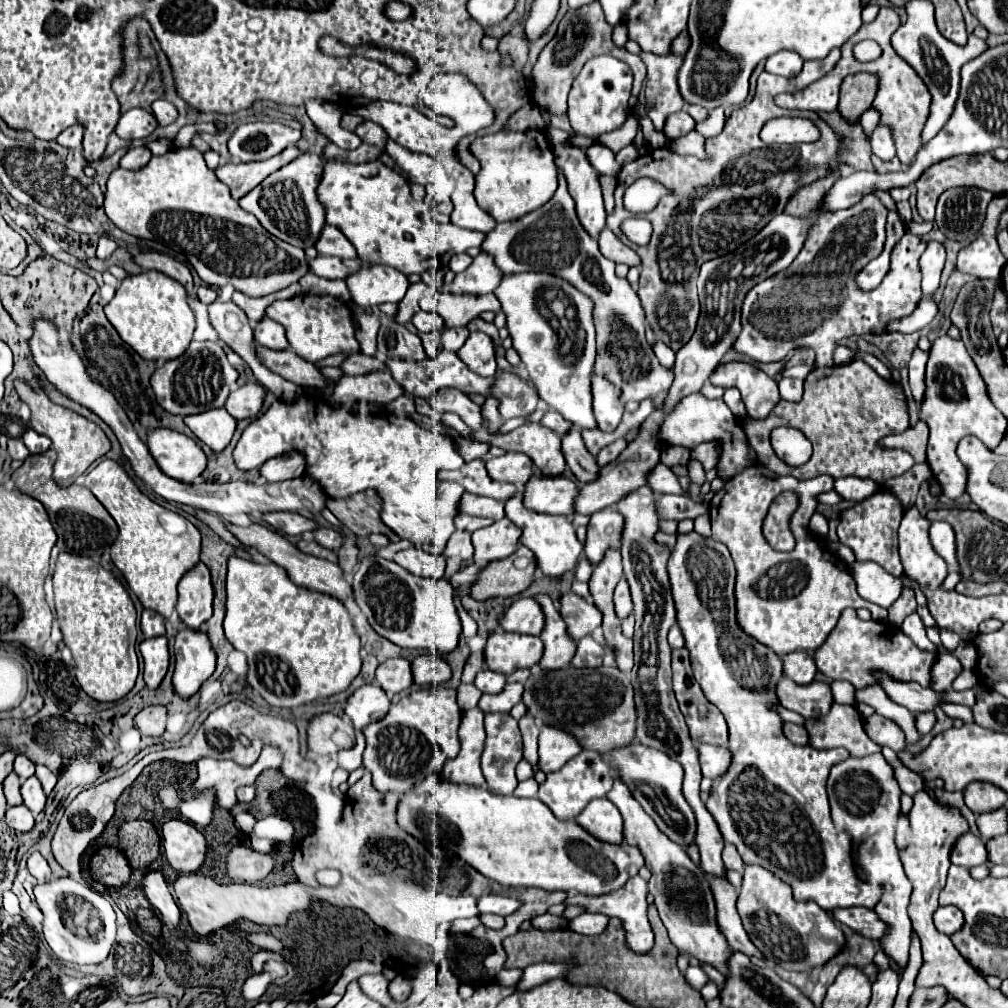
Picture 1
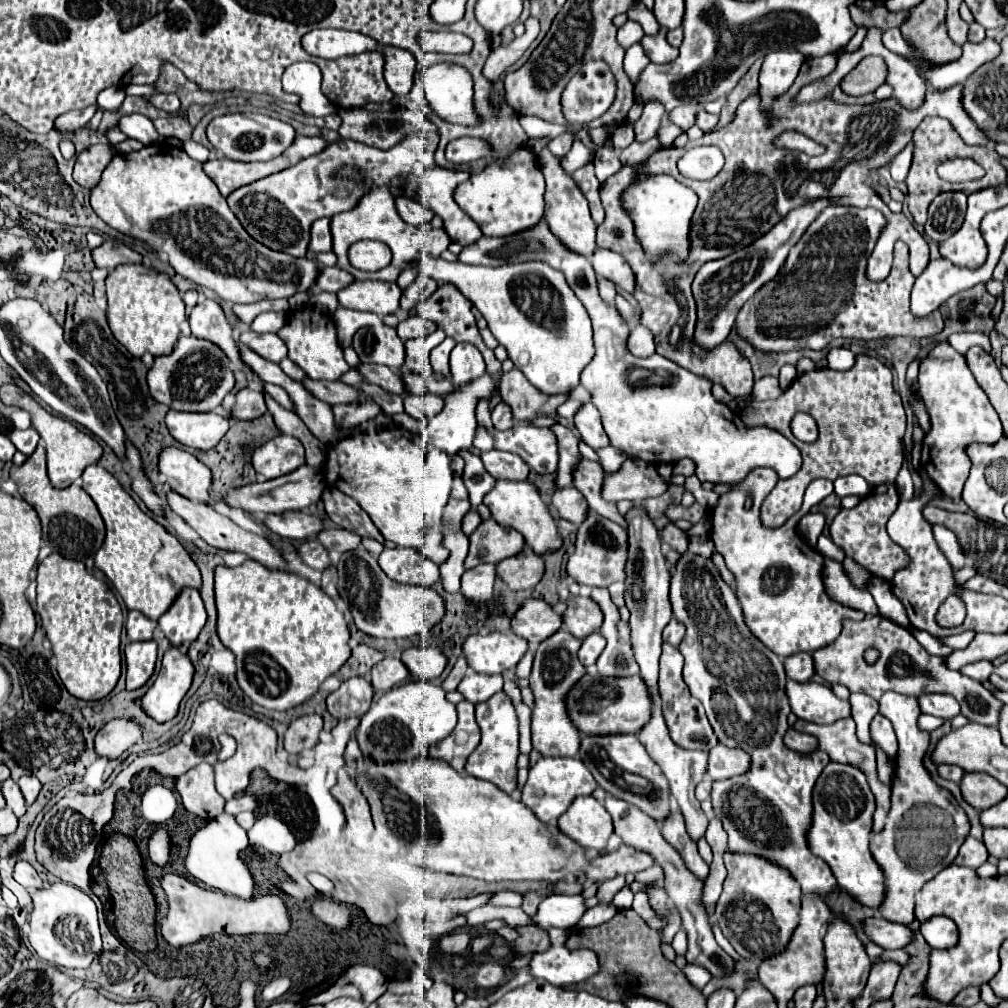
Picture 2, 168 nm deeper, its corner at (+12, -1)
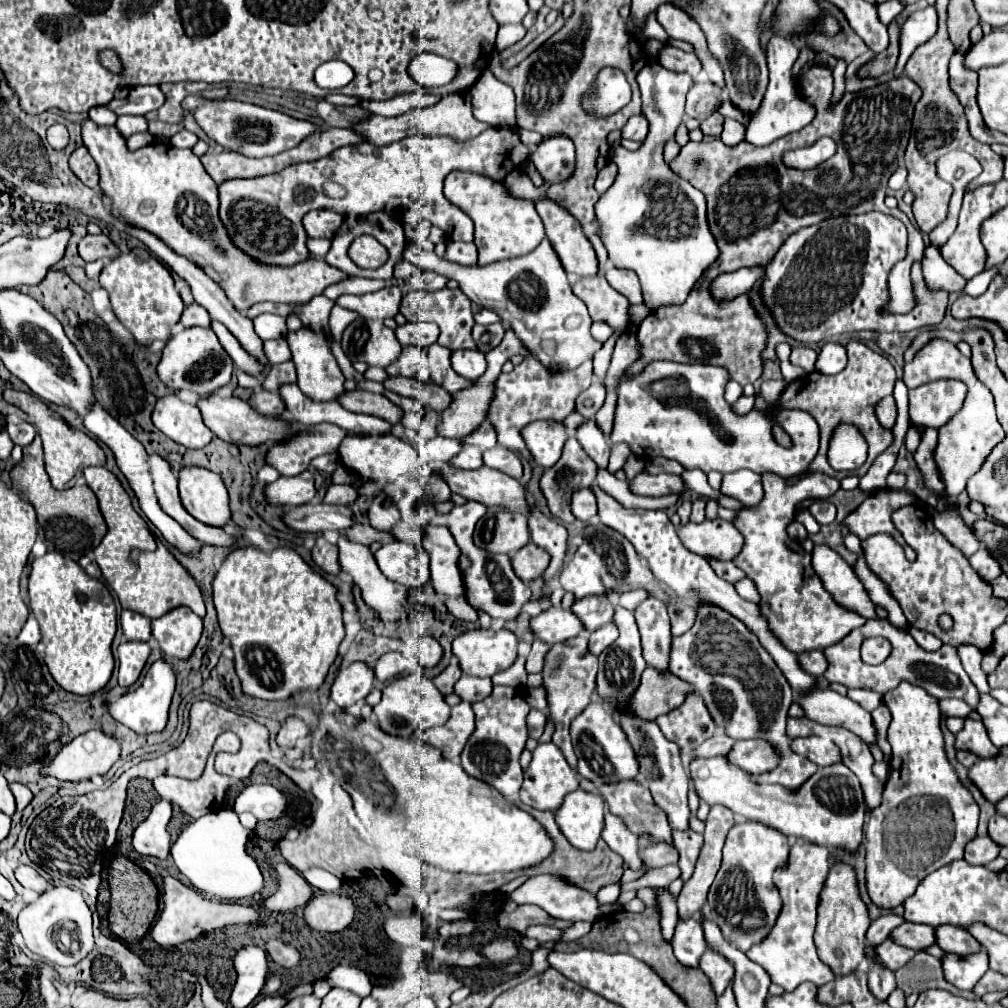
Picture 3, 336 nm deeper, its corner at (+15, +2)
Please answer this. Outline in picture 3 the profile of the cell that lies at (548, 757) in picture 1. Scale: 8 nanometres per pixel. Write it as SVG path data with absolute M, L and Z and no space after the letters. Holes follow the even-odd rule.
M588 631L580 637L574 637L572 641L564 641L560 645L552 645L548 655L546 655L546 665L544 665L544 687L548 693L548 709L550 709L550 717L556 723L556 731L552 737L552 743L556 743L568 765L572 765L572 769L576 769L576 755L570 743L570 721L572 717L576 717L576 713L580 713L580 709L584 709L590 699L592 693L596 689L596 673L598 673L598 657L594 653L588 651Z

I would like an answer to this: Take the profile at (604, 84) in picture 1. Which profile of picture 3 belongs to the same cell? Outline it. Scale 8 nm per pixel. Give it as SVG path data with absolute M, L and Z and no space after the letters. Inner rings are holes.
M546 139L530 155L532 165L548 185L564 183L574 175L576 151L568 139Z

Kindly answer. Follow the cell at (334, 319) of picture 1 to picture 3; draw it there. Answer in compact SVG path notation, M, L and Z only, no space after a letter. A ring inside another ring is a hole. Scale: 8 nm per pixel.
M300 329L296 333L288 333L288 345L292 351L292 361L296 365L296 373L298 373L298 387L300 391L312 399L312 401L336 401L340 395L344 395L344 375L334 359L334 355L328 349L328 341L312 331L312 329Z

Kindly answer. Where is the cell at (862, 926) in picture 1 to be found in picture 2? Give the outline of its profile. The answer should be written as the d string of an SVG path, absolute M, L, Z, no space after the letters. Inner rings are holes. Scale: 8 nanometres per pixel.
M881 916L865 918L863 924L869 940L881 948L903 948L907 942L911 942L909 928L903 928L901 924L891 924L889 920L883 920Z

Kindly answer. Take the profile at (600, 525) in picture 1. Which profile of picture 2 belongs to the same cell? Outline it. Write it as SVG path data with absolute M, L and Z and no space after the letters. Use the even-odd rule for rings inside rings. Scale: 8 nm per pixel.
M589 514L587 520L577 530L575 552L569 556L567 574L581 586L599 586L607 588L617 580L625 580L623 564L627 552L627 532L619 524L605 520L599 514Z

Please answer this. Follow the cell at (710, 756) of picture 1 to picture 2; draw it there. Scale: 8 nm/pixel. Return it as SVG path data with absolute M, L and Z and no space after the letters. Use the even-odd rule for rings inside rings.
M717 744L709 750L707 776L711 780L727 780L731 776L743 774L749 768L749 756L741 748L727 748Z

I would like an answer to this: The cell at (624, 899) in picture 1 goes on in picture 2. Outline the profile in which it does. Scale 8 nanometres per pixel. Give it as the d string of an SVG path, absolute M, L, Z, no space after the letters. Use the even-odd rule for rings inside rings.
M617 876L617 878L611 878L611 880L607 880L607 882L603 882L599 888L597 888L597 900L599 900L599 904L611 904L613 902L613 898L615 898L615 894L621 890L625 886L625 876Z

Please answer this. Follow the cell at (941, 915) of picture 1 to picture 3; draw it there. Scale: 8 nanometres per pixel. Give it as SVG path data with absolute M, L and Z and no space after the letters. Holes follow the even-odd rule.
M954 925L936 927L936 941L946 953L954 955L972 955L982 951L982 945L966 929Z

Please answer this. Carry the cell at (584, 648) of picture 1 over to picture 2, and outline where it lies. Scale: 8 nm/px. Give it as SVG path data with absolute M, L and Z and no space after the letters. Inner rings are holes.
M593 632L593 634L589 634L585 640L583 640L583 644L581 644L581 648L579 648L579 662L585 666L585 668L591 668L593 664L595 664L595 660L599 658L599 654L603 652L603 648L605 648L605 640L603 640L603 636L599 634L599 632Z

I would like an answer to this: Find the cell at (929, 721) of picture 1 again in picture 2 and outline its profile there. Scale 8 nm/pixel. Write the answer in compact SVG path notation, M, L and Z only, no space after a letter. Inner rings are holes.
M927 714L919 716L919 728L925 730L925 732L931 732L931 730L935 730L941 724L943 724L941 718L933 718L933 716L927 716Z

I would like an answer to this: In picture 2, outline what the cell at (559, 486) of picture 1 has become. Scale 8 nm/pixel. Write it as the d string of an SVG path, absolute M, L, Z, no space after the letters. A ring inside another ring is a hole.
M573 486L555 490L553 496L551 496L551 506L559 512L559 518L569 520L569 522L573 522L577 526L585 520L587 502L583 500L583 494Z

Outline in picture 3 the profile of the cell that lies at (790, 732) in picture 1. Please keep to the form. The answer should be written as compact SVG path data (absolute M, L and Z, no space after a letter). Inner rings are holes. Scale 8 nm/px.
M824 737L794 739L792 751L806 755L818 767L830 767L830 765L836 765L836 763L842 763L840 749L830 739L824 739Z

